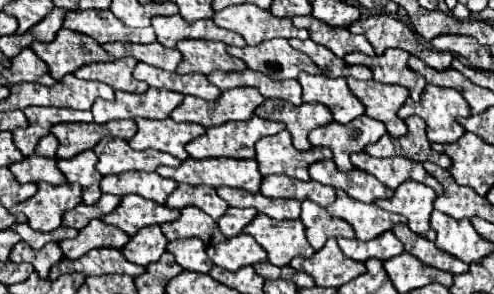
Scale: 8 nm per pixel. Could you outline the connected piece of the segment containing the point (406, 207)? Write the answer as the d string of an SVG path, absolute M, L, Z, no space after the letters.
M406 181L394 191L394 197L378 199L376 205L380 209L404 215L408 219L408 227L414 233L418 233L420 237L426 237L428 241L434 241L436 233L430 231L430 213L434 209L432 207L434 199L436 199L436 193L426 185L416 181Z

